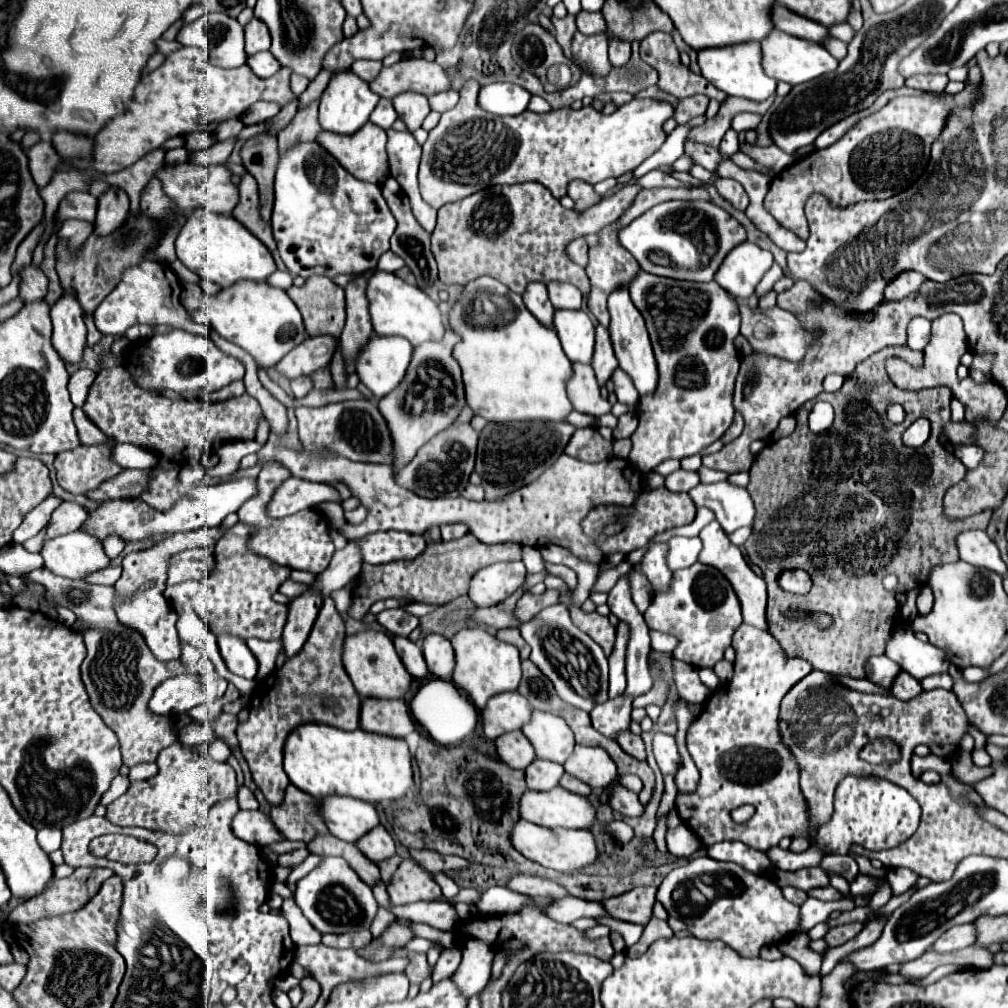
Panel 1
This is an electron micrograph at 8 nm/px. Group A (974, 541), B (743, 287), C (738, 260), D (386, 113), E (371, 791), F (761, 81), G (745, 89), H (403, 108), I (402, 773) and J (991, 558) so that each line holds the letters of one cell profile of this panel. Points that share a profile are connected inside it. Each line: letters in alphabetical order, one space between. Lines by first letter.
A J
B C
D
E I
F G
H

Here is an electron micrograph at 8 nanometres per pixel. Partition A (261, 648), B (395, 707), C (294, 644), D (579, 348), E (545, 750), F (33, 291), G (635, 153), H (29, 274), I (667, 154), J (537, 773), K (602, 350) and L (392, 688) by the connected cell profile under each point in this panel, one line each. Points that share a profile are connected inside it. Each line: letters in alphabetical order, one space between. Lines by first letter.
A
B
C
D
E
F H
G
I
J
K
L

